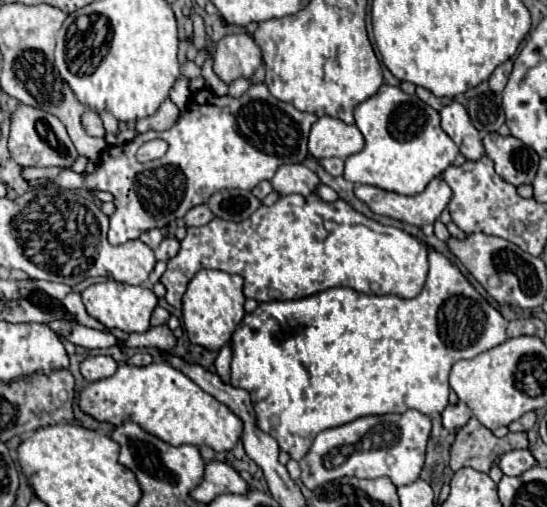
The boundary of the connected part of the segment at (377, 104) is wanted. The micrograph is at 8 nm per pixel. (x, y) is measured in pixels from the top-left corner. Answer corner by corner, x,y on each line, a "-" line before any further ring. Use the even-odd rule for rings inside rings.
382,85
356,107
354,119
366,145
360,153
346,159
346,181
374,185
400,195
418,195
434,177
442,175
458,155
454,141
440,129
438,111
422,103
416,95
406,95
398,87

